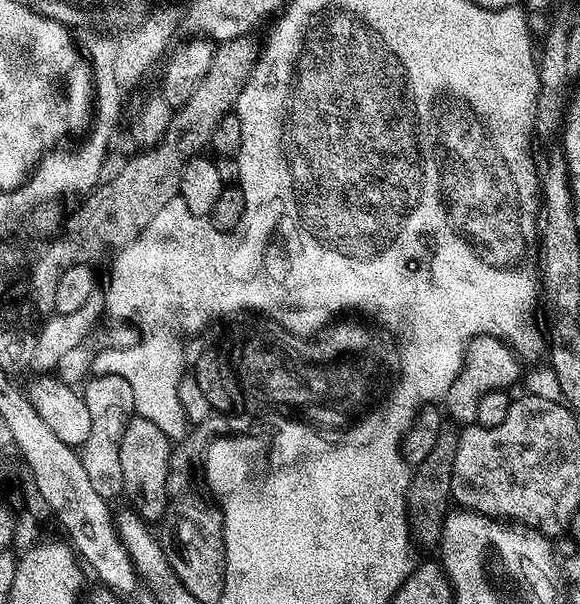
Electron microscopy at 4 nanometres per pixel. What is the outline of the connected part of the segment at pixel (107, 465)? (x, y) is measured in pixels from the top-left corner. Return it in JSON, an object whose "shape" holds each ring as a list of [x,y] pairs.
{"shape":[[[100,373],[91,376],[85,382],[81,395],[86,400],[88,415],[92,419],[88,439],[80,447],[84,472],[88,474],[88,480],[91,481],[93,490],[110,503],[113,502],[113,497],[121,498],[123,496],[120,439],[124,435],[124,427],[130,422],[130,418],[135,416],[132,387],[128,387],[128,379],[124,379],[118,373]]]}

